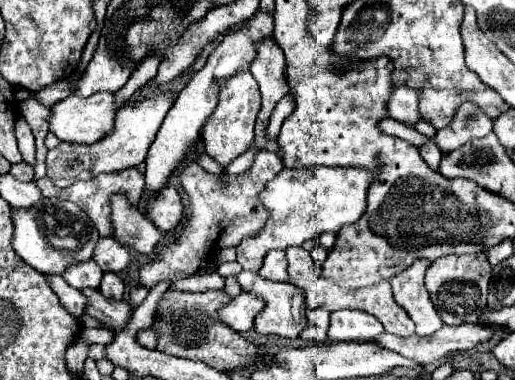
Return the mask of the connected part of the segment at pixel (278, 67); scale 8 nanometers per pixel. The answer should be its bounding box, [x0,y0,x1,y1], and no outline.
[250,39,290,153]

